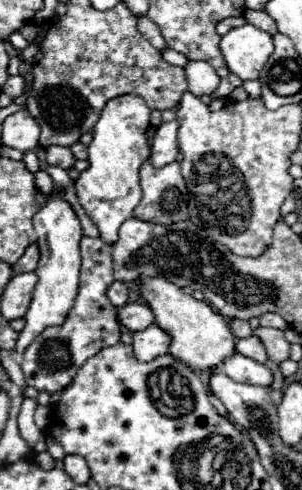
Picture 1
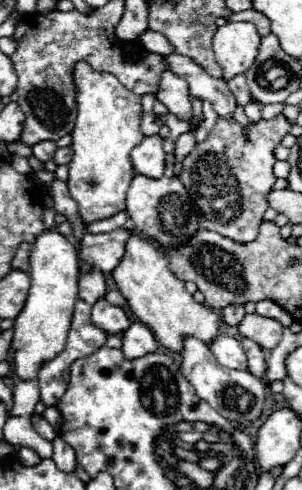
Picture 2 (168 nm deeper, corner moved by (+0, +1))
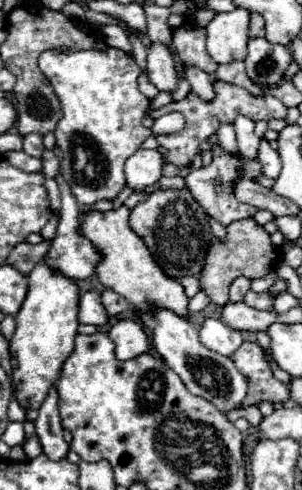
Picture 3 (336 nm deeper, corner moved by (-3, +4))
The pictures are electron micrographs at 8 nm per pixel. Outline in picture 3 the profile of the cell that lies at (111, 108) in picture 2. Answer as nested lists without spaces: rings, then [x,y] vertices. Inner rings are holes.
[[[118,48],[70,54],[50,50],[40,56],[38,64],[54,86],[64,110],[64,118],[54,130],[62,156],[60,172],[64,180],[70,184],[78,204],[114,200],[126,188],[126,160],[152,134],[152,130],[142,124],[150,100],[138,90],[138,64]]]

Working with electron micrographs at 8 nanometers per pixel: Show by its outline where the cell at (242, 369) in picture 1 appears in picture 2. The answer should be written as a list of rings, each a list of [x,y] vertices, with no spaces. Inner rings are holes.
[[[217,335],[209,343],[209,349],[217,357],[217,361],[225,367],[231,367],[231,369],[245,369],[247,367],[247,359],[245,359],[241,341],[235,339],[235,337]]]

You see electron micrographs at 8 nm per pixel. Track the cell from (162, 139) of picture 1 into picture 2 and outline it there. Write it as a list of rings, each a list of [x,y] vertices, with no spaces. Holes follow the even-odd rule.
[[[157,135],[145,137],[141,141],[141,145],[137,145],[131,151],[131,163],[133,163],[133,171],[137,175],[145,175],[149,179],[163,177],[163,171],[165,171],[163,139]]]

